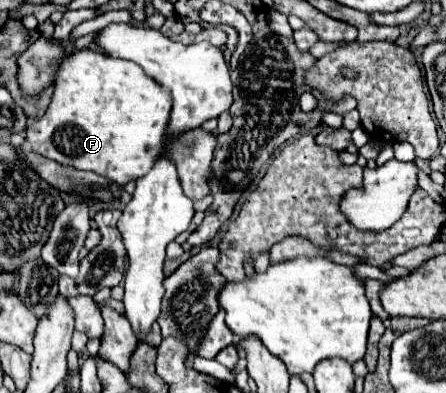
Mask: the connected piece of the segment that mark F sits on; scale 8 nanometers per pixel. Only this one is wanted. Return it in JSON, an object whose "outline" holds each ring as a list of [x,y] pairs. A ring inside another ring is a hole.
{"outline":[[[82,49],[64,57],[64,61],[60,63],[52,103],[48,105],[44,117],[26,129],[26,137],[30,149],[36,151],[38,155],[52,159],[60,165],[94,171],[102,177],[108,177],[118,187],[124,187],[126,183],[144,177],[144,173],[148,173],[148,169],[152,169],[152,165],[158,159],[172,157],[172,163],[178,169],[178,179],[182,183],[186,197],[198,201],[210,193],[208,181],[212,177],[210,163],[216,149],[216,133],[196,127],[180,133],[178,137],[170,137],[166,129],[170,109],[172,95],[168,93],[168,89],[152,81],[152,77],[148,77],[144,69],[140,69],[140,65],[124,59],[114,59],[110,55],[102,55],[90,49]]]}

